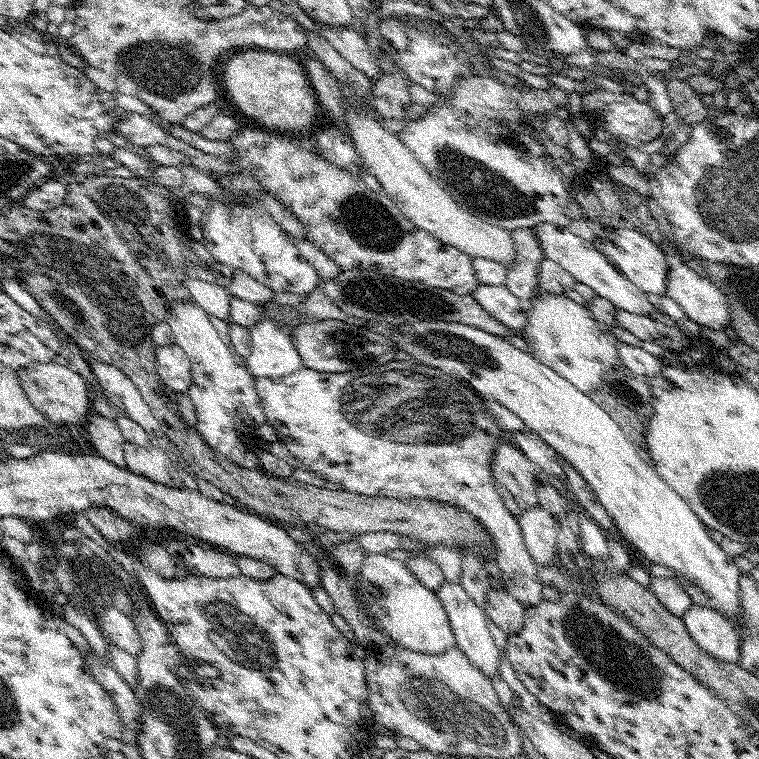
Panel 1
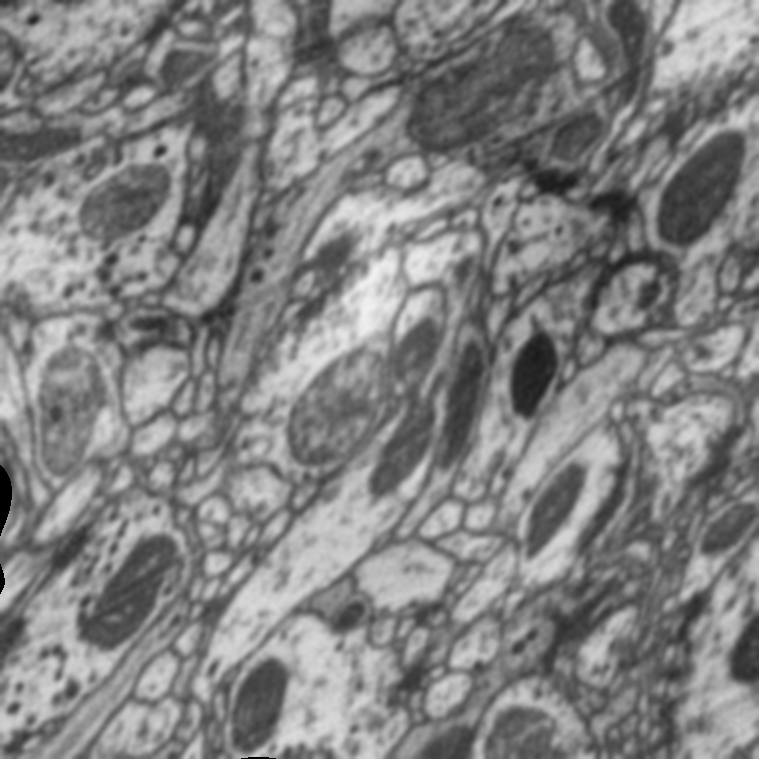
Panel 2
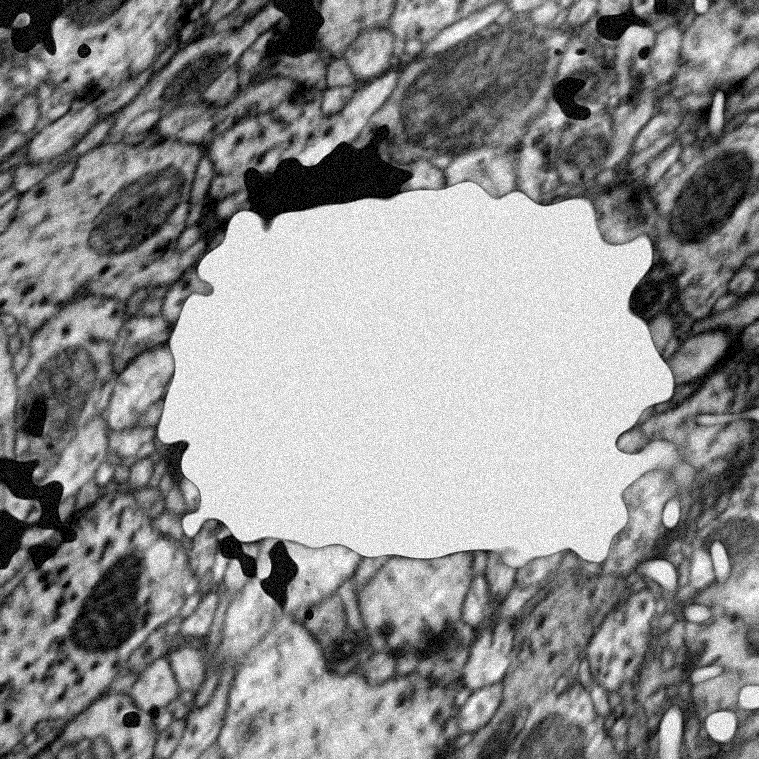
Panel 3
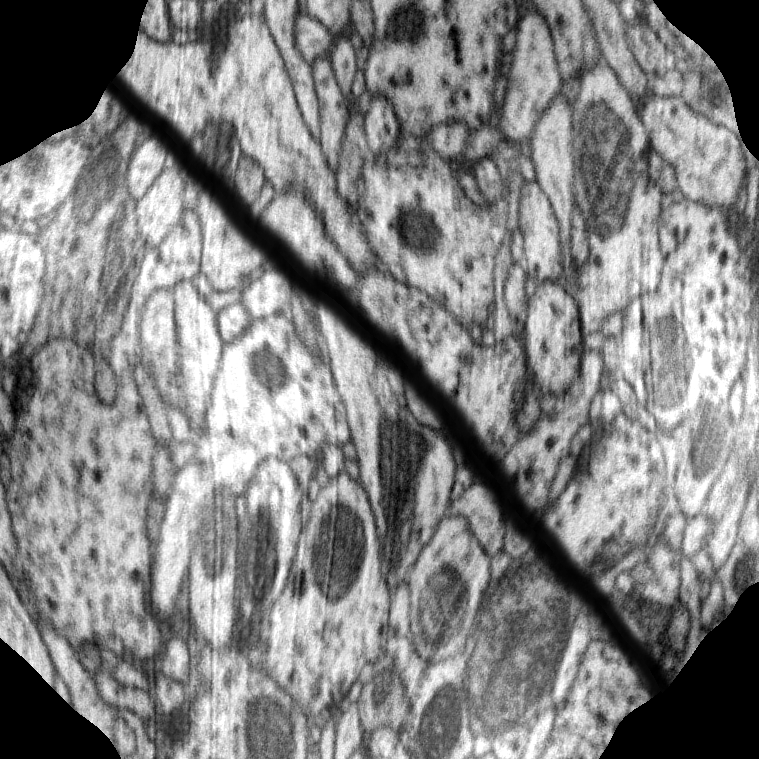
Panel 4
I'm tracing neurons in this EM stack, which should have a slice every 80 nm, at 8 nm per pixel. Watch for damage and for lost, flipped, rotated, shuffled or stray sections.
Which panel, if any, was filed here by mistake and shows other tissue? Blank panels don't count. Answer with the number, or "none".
none

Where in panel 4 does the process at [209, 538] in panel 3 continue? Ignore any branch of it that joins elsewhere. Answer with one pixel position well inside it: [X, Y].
[380, 126]

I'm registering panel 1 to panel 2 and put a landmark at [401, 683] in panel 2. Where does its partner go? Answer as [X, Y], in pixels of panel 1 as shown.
[694, 345]

